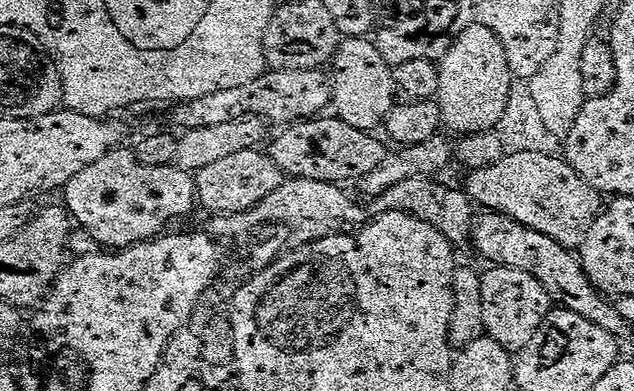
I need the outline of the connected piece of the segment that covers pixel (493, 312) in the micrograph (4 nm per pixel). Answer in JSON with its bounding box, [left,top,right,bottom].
[482,265,553,352]

